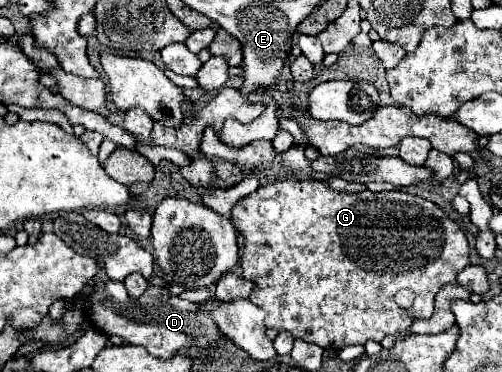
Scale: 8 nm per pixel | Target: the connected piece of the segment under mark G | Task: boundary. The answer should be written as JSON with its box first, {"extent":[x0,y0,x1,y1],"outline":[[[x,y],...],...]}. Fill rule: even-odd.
{"extent":[232,179,470,351],"outline":[[[304,179],[304,181],[274,181],[258,187],[252,195],[240,199],[232,207],[232,225],[236,231],[244,237],[244,251],[240,257],[240,267],[244,279],[250,279],[254,283],[254,289],[250,293],[250,301],[254,301],[258,307],[262,307],[268,313],[266,327],[274,327],[278,331],[290,331],[296,339],[302,339],[306,343],[314,343],[322,349],[340,351],[346,345],[364,345],[368,339],[382,341],[384,335],[396,335],[406,333],[412,325],[412,319],[430,319],[434,311],[434,297],[446,283],[456,283],[456,275],[468,265],[470,247],[468,239],[464,235],[464,229],[458,221],[454,221],[444,209],[440,209],[430,199],[410,195],[406,191],[362,191],[362,193],[340,193],[328,187],[324,181]]]}

